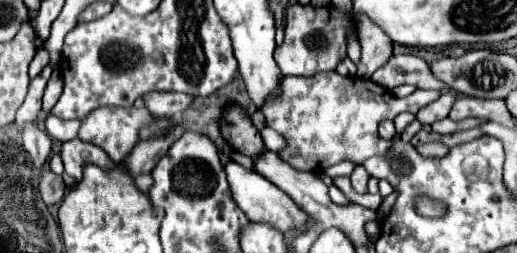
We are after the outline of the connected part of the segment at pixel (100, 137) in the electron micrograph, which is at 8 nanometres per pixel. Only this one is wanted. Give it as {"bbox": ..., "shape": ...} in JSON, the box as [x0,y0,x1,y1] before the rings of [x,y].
{"bbox":[77,107,151,165],"shape":[[[101,107],[81,121],[77,137],[101,147],[119,165],[139,141],[137,133],[149,119],[151,113],[145,107]]]}

